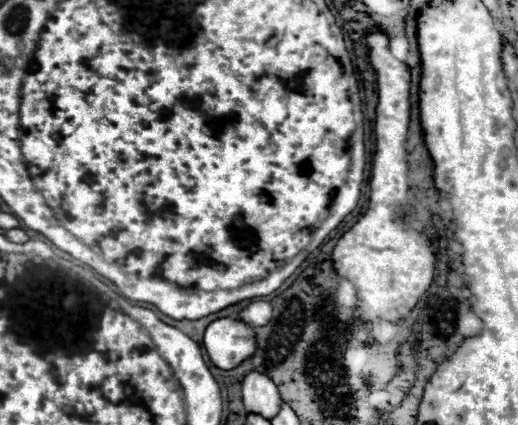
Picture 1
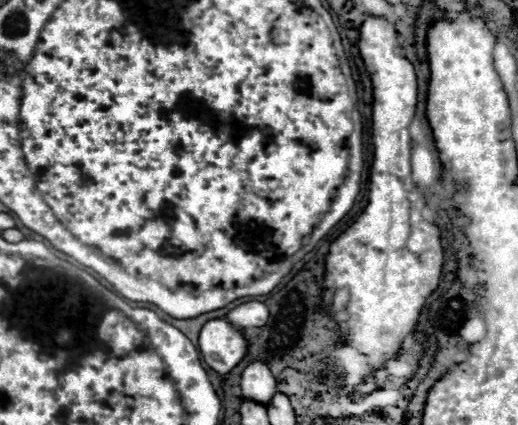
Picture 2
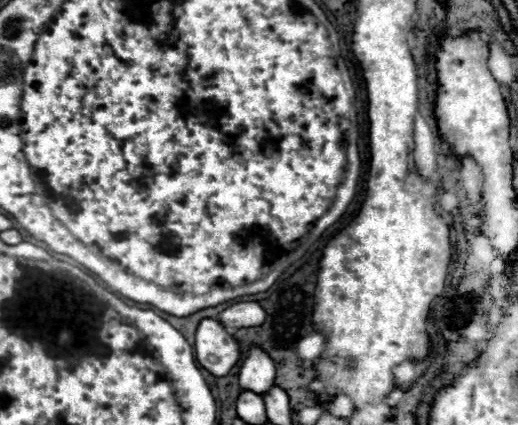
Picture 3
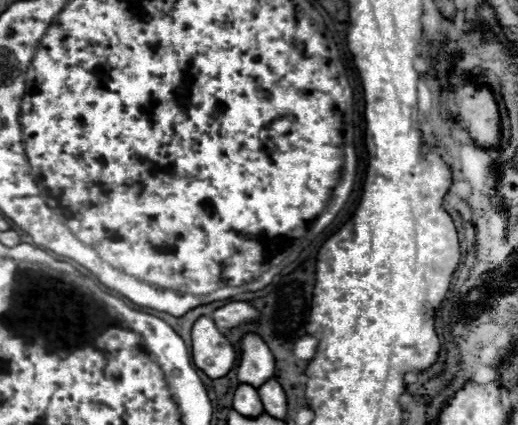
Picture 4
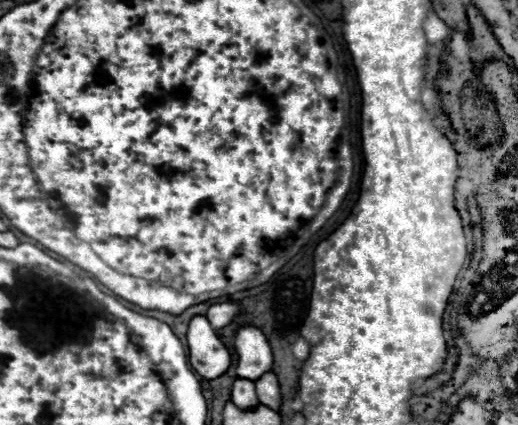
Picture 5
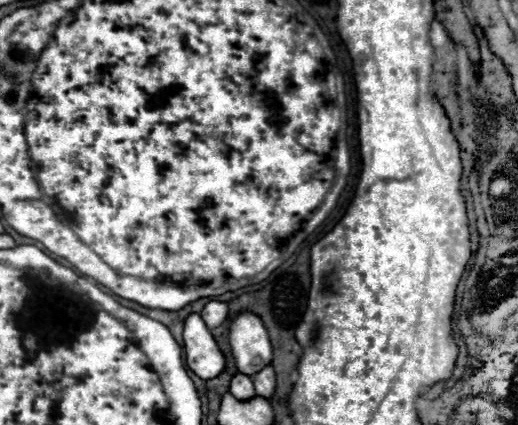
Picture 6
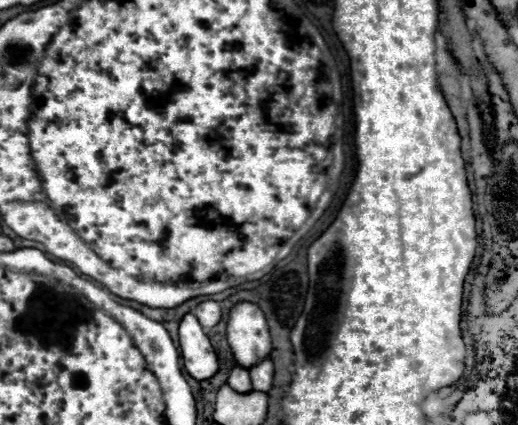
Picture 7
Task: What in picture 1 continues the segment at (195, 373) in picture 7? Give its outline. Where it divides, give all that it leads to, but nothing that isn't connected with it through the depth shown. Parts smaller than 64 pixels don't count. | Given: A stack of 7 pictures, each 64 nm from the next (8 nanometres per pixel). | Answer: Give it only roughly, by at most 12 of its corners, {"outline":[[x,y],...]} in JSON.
{"outline":[[234,318],[204,330],[216,368],[232,370],[252,356],[254,328]]}

